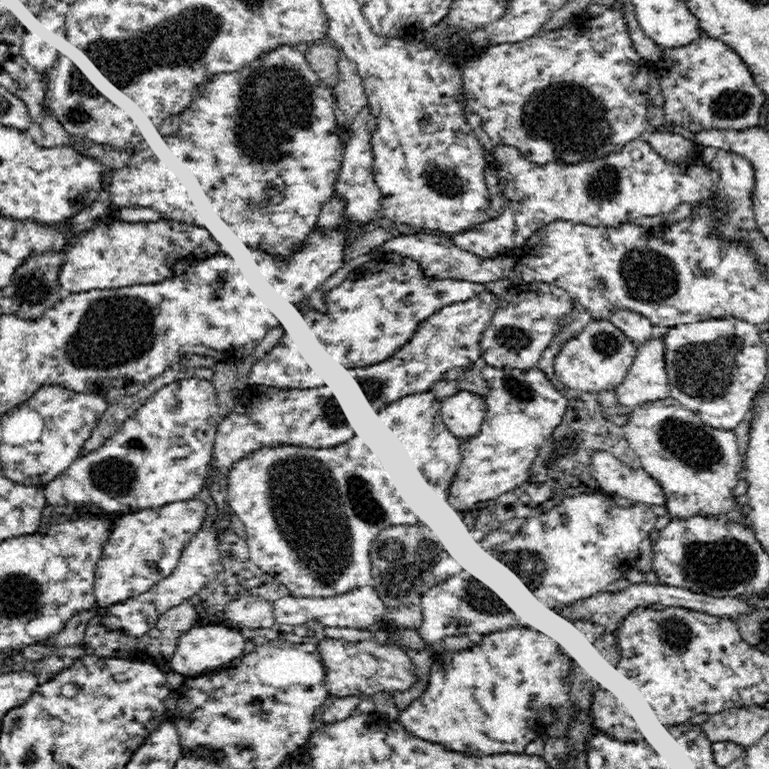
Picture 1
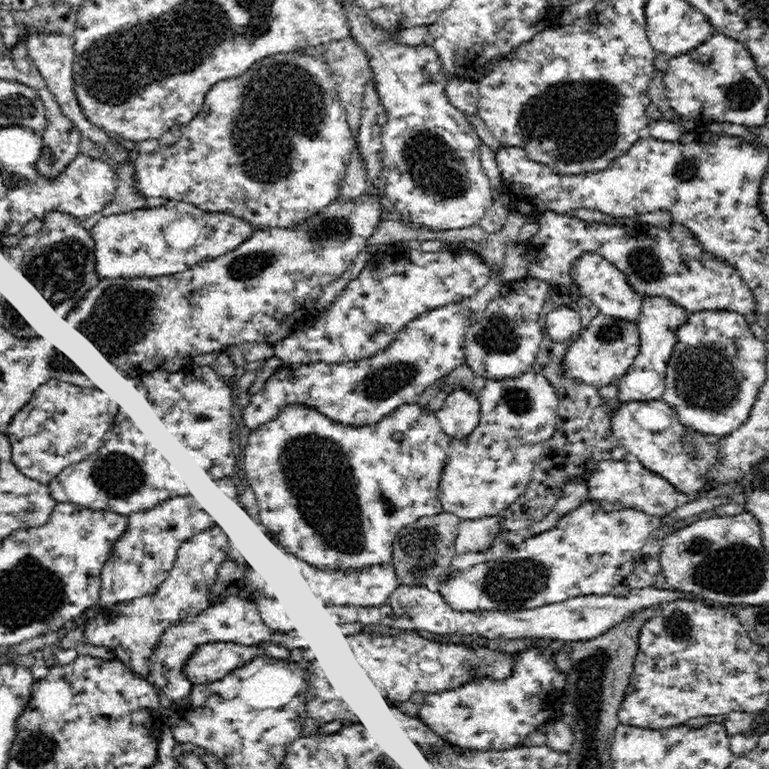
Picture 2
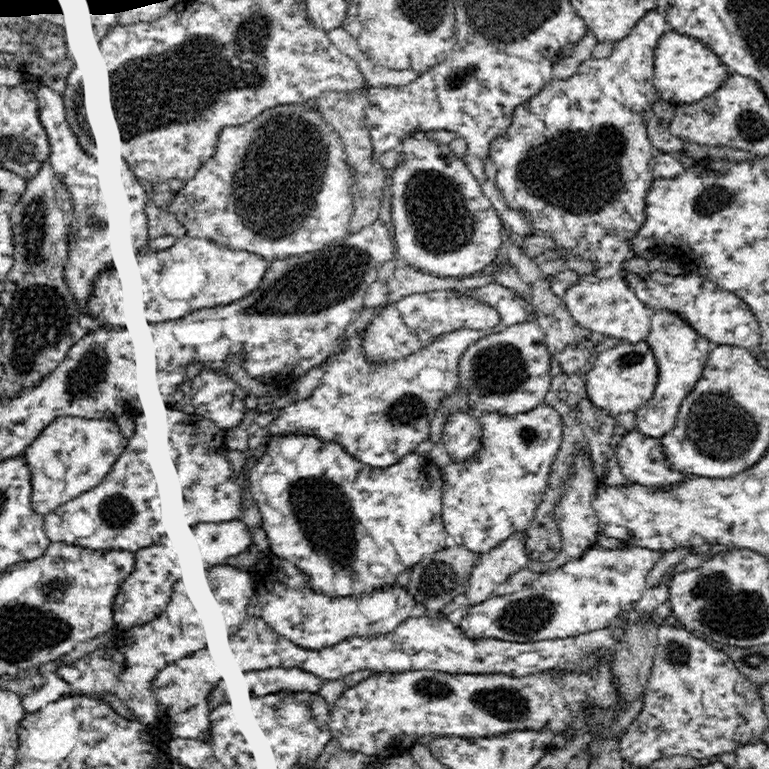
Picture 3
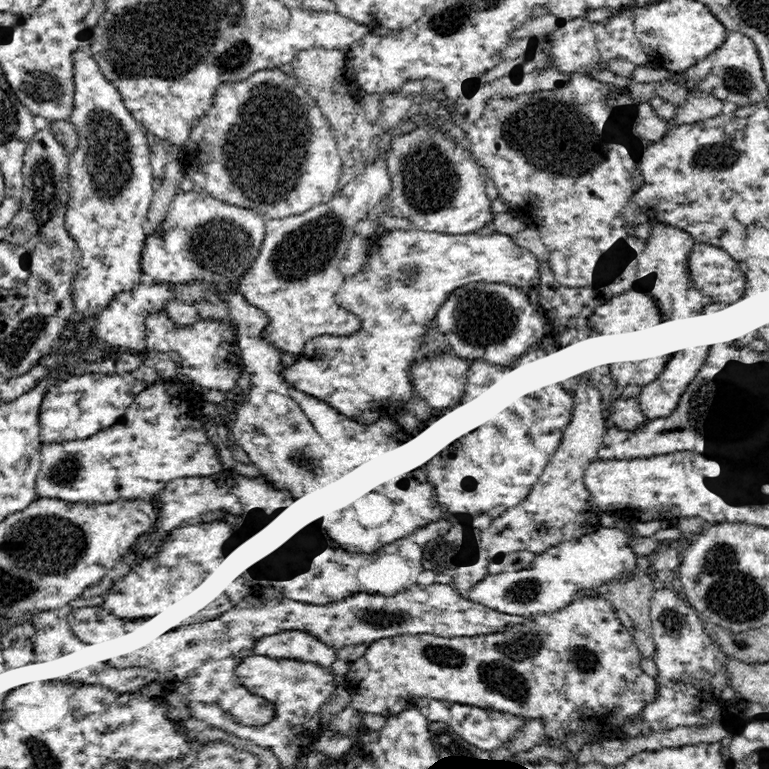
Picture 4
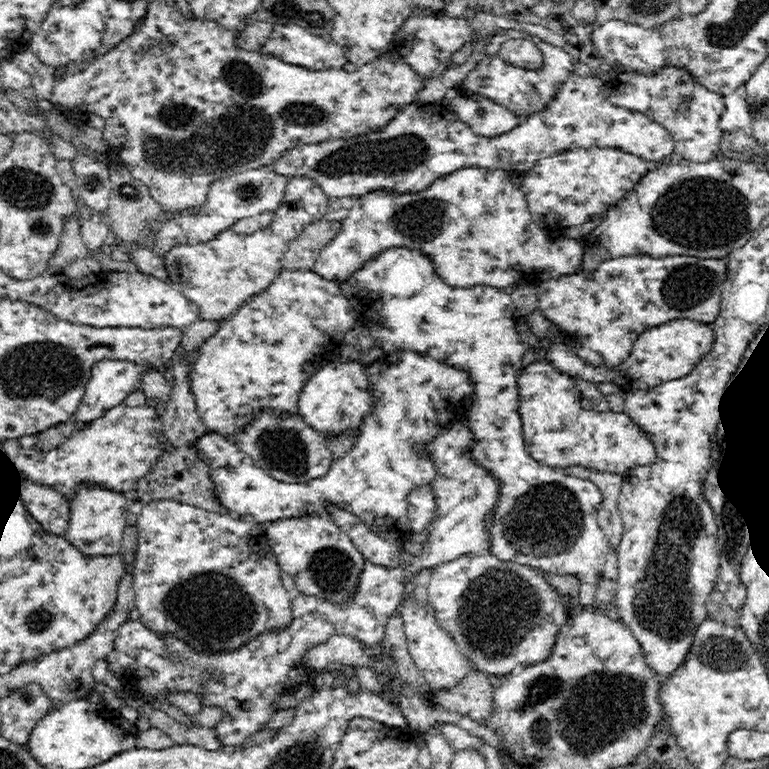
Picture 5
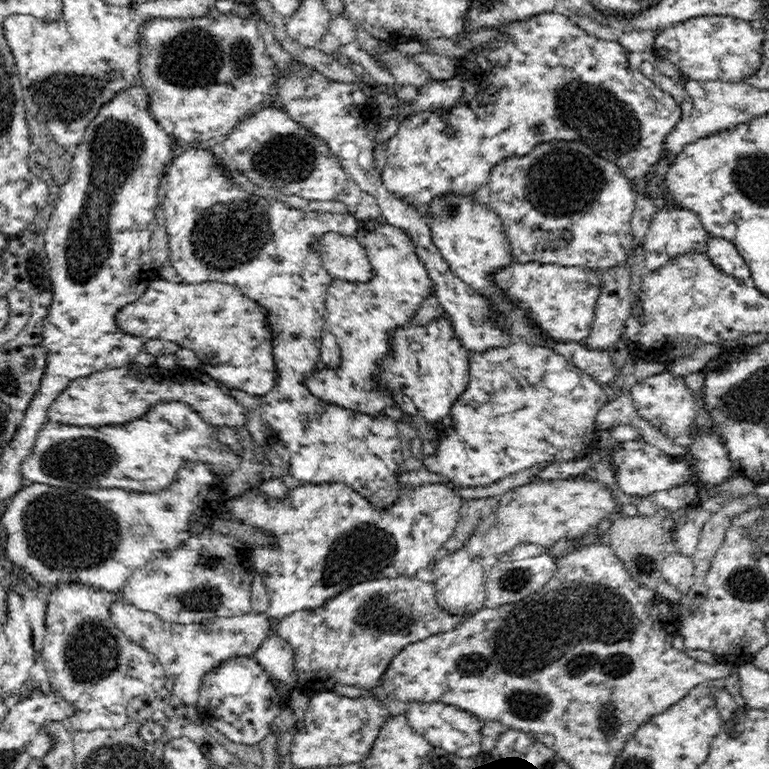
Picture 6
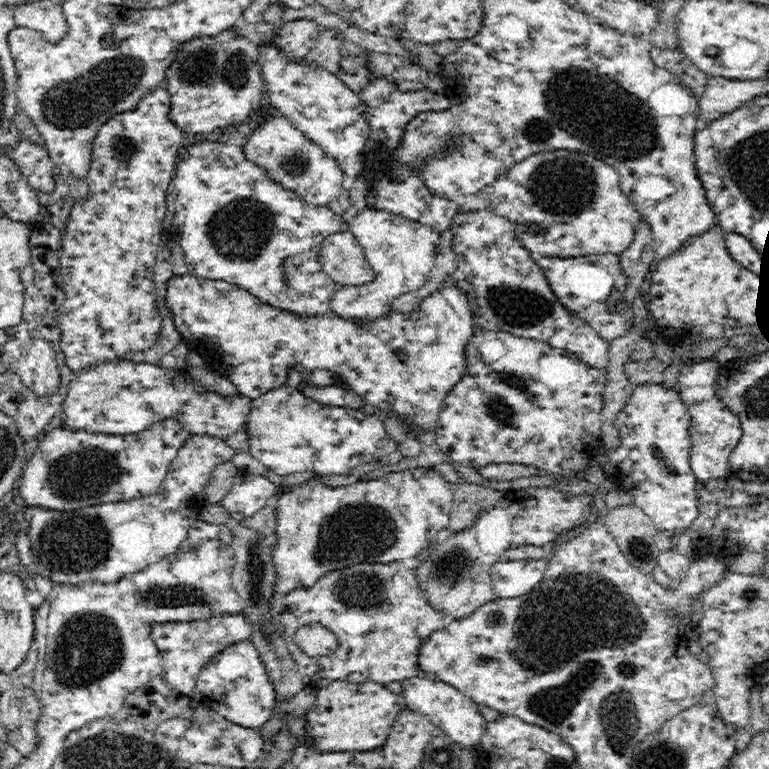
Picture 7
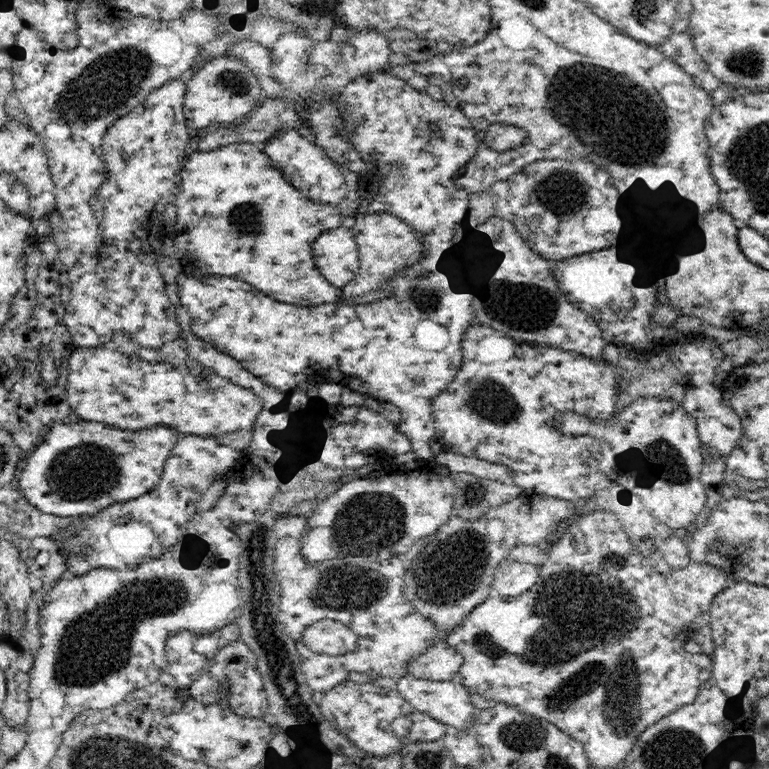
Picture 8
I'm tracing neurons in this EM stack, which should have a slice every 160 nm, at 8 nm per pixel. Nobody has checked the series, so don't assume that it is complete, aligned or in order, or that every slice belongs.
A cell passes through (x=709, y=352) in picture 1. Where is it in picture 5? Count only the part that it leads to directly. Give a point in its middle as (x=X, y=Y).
(x=28, y=373)

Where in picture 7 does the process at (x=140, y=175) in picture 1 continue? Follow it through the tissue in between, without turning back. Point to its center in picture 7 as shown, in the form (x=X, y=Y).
(x=292, y=160)

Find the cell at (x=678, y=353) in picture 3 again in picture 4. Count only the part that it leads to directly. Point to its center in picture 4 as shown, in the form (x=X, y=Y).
(x=664, y=271)

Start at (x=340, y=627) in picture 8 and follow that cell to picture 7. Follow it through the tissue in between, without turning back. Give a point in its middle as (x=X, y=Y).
(x=316, y=640)

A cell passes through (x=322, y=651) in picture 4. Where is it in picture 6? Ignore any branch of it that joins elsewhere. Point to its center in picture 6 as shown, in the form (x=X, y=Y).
(x=330, y=540)

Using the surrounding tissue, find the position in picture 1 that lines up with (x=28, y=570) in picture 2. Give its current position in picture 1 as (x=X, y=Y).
(x=20, y=573)

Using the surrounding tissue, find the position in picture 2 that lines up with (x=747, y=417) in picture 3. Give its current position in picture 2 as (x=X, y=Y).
(x=740, y=380)

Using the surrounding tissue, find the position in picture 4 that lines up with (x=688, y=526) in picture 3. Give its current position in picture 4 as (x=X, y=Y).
(x=684, y=500)

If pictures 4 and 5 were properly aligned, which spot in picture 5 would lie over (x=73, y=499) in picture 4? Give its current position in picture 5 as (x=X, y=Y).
(x=679, y=256)

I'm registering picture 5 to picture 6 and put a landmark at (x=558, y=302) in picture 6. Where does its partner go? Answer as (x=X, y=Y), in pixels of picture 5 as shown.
(x=209, y=479)

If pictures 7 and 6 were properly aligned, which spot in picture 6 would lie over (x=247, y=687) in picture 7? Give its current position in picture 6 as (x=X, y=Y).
(x=246, y=701)

